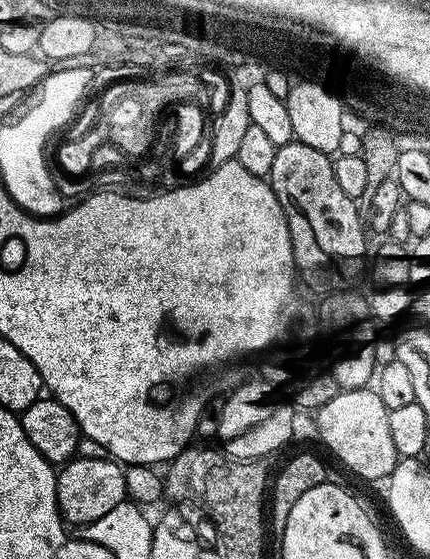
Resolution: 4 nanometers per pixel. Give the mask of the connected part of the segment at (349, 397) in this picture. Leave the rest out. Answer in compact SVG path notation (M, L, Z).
M369 386L339 390L332 401L317 408L318 435L322 443L351 471L362 479L389 479L400 456L388 430L388 411L384 401Z

